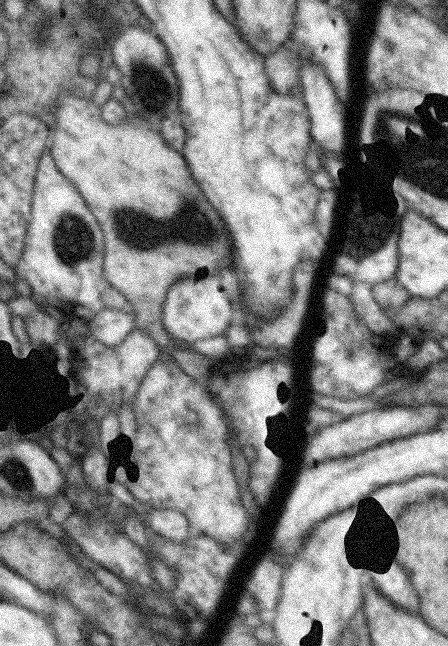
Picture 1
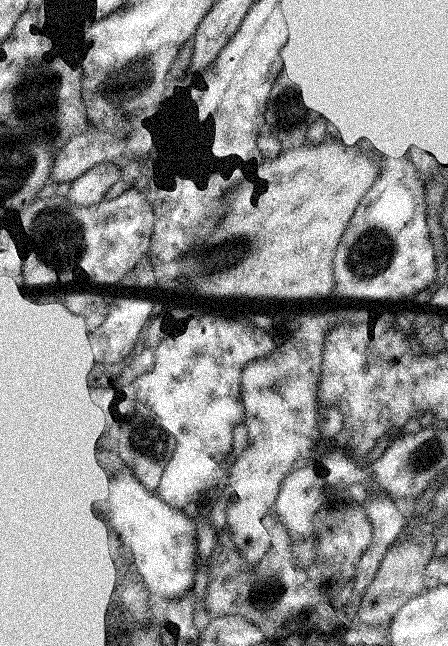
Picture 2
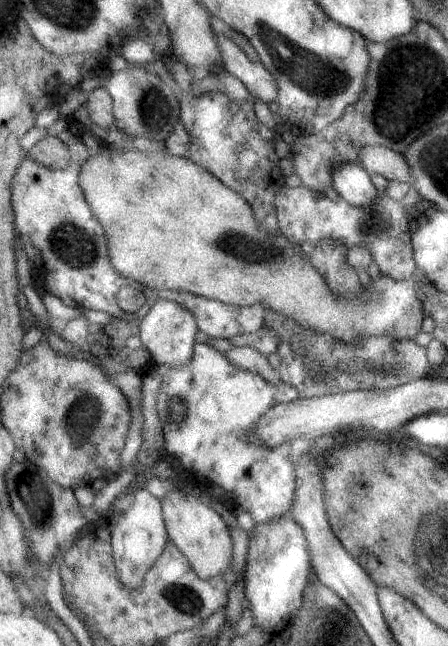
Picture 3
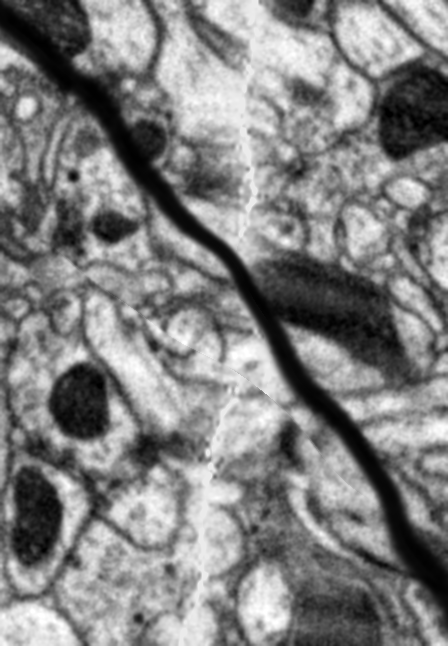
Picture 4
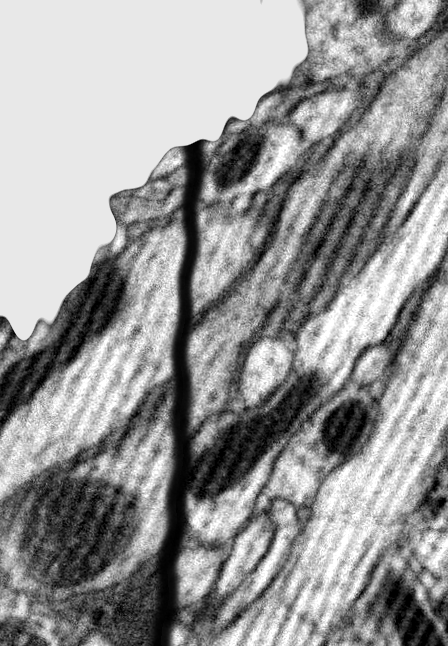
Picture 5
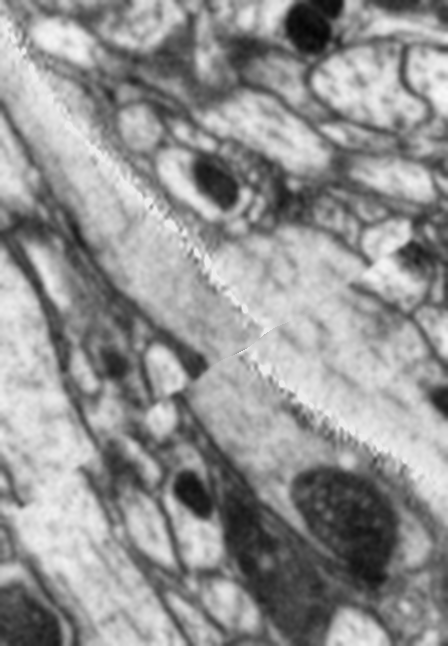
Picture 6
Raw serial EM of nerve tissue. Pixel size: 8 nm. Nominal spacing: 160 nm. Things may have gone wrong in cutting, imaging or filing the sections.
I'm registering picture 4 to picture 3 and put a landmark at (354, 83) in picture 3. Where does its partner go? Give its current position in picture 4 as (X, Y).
(353, 107)

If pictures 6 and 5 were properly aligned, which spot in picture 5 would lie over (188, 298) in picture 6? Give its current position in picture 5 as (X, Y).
(242, 311)

